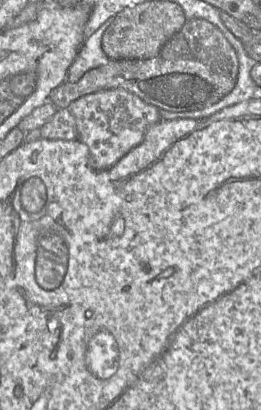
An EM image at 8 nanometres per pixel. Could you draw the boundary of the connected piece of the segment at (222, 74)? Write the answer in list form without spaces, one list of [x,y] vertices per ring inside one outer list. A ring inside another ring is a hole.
[[[204,19],[187,20],[157,55],[148,59],[112,60],[87,71],[77,82],[63,82],[54,88],[49,101],[58,108],[67,108],[76,99],[89,93],[123,88],[158,109],[172,113],[192,113],[209,107],[229,94],[236,85],[239,61],[223,33]]]

